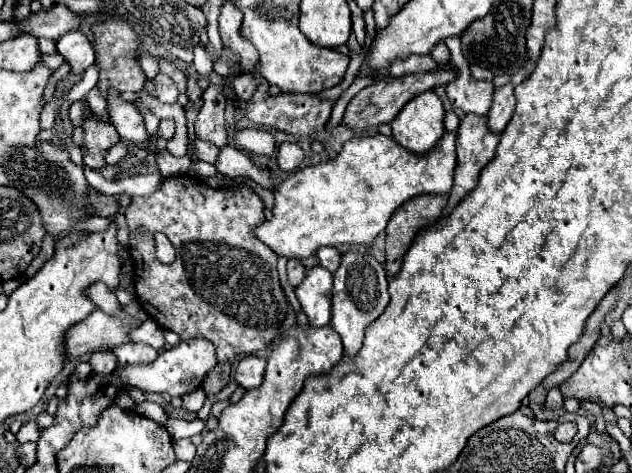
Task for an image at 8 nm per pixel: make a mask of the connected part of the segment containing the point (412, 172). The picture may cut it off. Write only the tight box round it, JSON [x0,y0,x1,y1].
[253,132,455,258]

